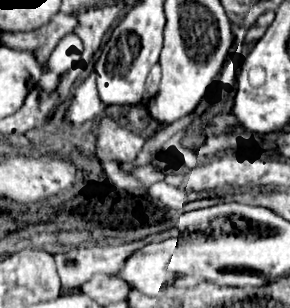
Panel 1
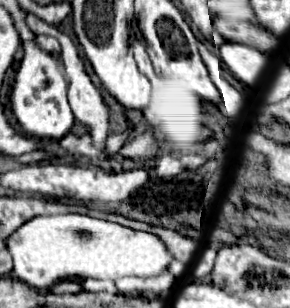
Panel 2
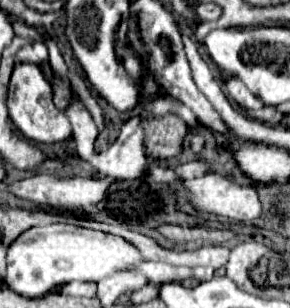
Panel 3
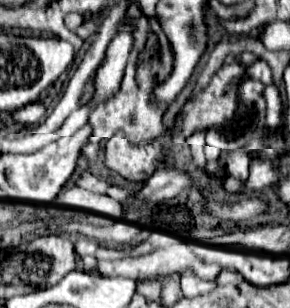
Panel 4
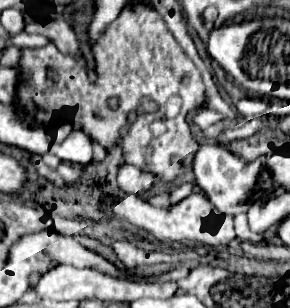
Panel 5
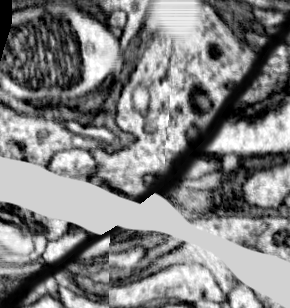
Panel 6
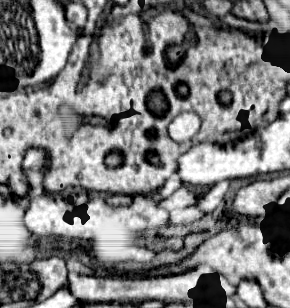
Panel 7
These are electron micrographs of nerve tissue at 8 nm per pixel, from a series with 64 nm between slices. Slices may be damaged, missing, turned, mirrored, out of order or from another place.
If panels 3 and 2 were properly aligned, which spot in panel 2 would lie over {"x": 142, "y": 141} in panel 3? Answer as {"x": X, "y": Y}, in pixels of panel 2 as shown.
{"x": 160, "y": 138}

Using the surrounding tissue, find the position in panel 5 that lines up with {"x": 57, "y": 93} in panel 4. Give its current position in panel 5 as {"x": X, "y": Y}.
{"x": 220, "y": 82}

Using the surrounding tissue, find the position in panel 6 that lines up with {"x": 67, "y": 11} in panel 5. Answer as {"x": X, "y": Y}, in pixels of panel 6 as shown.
{"x": 265, "y": 31}

